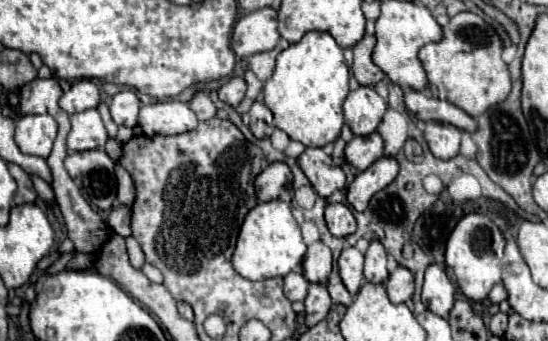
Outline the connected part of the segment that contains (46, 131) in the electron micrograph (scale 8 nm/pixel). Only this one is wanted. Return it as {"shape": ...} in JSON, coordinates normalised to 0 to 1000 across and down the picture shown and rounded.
{"shape":[[[44,337],[29,361],[29,425],[40,449],[88,460],[102,402],[102,355],[91,337]]]}

